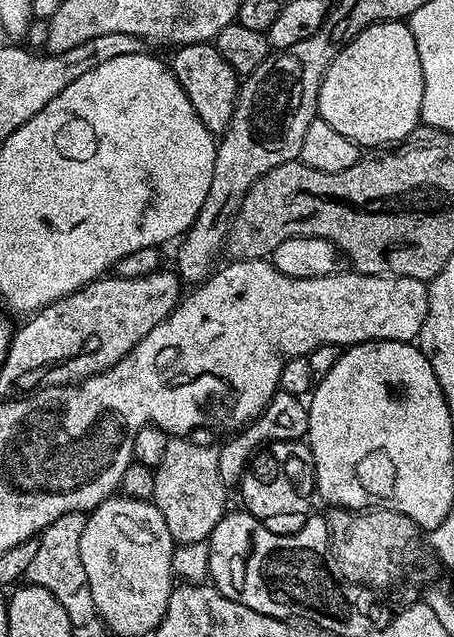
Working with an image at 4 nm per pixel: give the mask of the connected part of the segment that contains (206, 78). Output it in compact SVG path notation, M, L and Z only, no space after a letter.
M188 42L176 50L179 51L169 58L176 80L181 84L185 96L189 96L189 104L193 104L201 124L205 124L211 134L221 136L229 128L229 120L233 120L235 101L241 85L240 75L236 74L225 56L221 56L221 52L217 52L211 42Z

